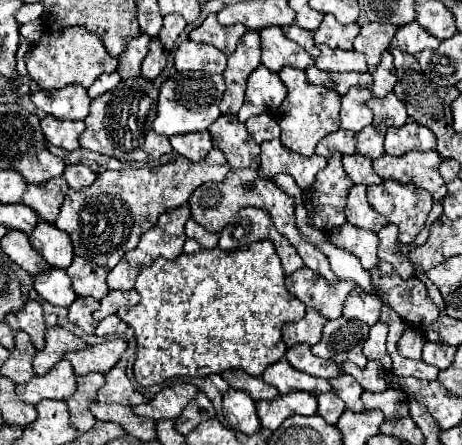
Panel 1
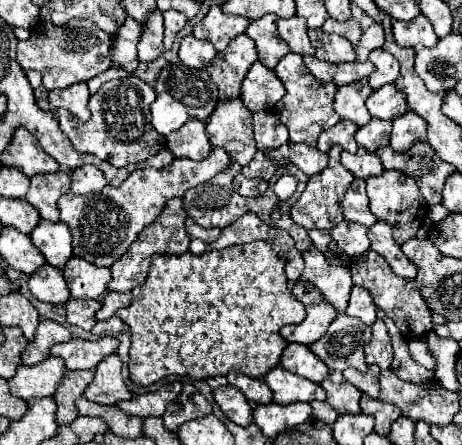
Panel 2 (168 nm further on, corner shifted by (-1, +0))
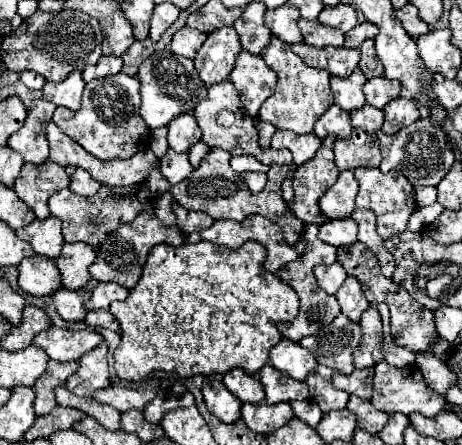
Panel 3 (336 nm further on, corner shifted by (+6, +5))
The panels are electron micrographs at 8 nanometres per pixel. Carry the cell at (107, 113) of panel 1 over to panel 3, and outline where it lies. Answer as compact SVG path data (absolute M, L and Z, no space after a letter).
M123 72L115 76L105 76L91 80L83 90L83 100L79 112L71 112L67 108L57 108L53 114L53 122L77 144L81 144L89 154L99 160L113 158L131 158L137 152L149 148L151 130L145 120L141 120L137 108L141 102L141 84L137 78L131 78Z

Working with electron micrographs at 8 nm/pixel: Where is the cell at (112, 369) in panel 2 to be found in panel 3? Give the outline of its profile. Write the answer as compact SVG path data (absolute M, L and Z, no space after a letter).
M103 342L95 350L87 352L79 360L79 370L67 378L65 388L77 396L93 396L95 390L107 388L109 382L109 366L107 366L107 350L109 346Z

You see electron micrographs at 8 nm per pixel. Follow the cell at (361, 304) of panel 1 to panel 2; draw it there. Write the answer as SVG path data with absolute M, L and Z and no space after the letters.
M354 285L350 293L350 303L346 307L346 315L358 317L364 325L372 325L376 321L376 305L368 293L368 289Z

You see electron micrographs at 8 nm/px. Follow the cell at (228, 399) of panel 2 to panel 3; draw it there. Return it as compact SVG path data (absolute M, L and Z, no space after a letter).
M211 376L205 378L201 386L205 404L213 416L217 416L225 424L233 424L241 418L241 402L223 386L221 380L215 380Z

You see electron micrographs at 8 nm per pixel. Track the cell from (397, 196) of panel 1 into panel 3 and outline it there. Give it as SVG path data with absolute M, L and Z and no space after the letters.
M357 168L355 178L359 182L357 208L369 208L377 214L377 232L381 238L393 238L405 232L411 214L417 210L415 192L409 180L401 172L383 174L379 168Z

